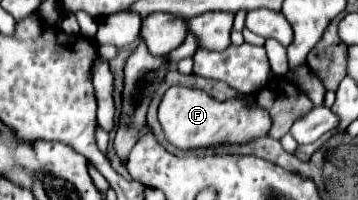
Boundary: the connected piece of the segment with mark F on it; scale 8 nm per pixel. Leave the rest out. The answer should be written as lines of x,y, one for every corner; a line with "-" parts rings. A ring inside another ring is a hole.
172,86
160,102
158,120
166,134
166,140
180,150
212,148
220,144
248,144
256,138
268,136
272,126
270,114
258,106
252,96
242,96
234,100
216,102
202,90
190,90
184,86
-
242,128
242,130
240,130

